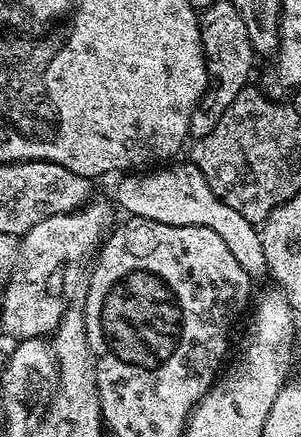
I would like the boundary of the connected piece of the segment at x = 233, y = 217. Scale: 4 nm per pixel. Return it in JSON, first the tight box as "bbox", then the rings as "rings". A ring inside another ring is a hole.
{"bbox":[116,161,269,279],"rings":[[[180,161],[159,166],[150,172],[138,171],[121,176],[116,187],[116,199],[126,211],[124,213],[133,218],[159,221],[164,225],[198,225],[212,229],[230,247],[230,253],[237,258],[238,265],[246,270],[250,279],[266,279],[269,276],[268,266],[257,226],[222,202],[210,189],[202,171],[191,161],[176,162]]]}

